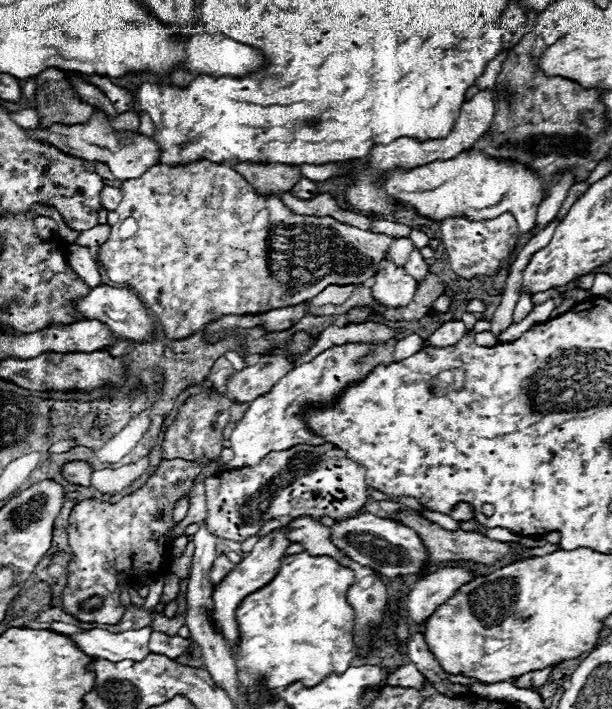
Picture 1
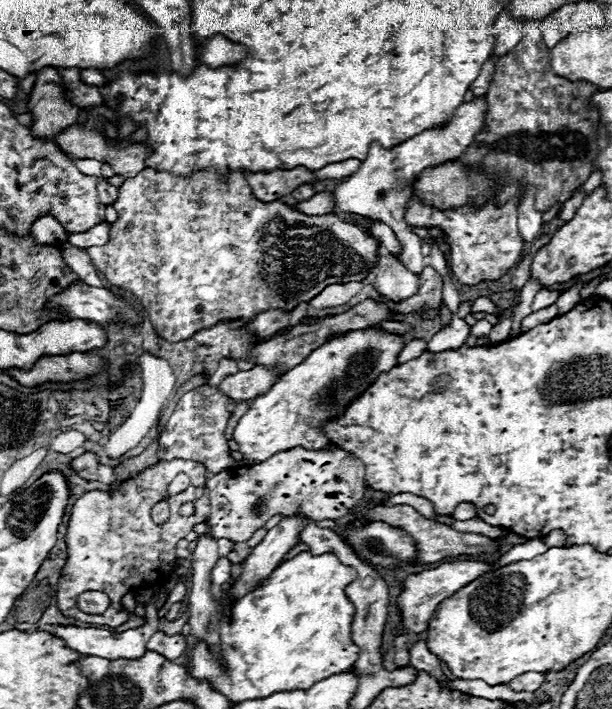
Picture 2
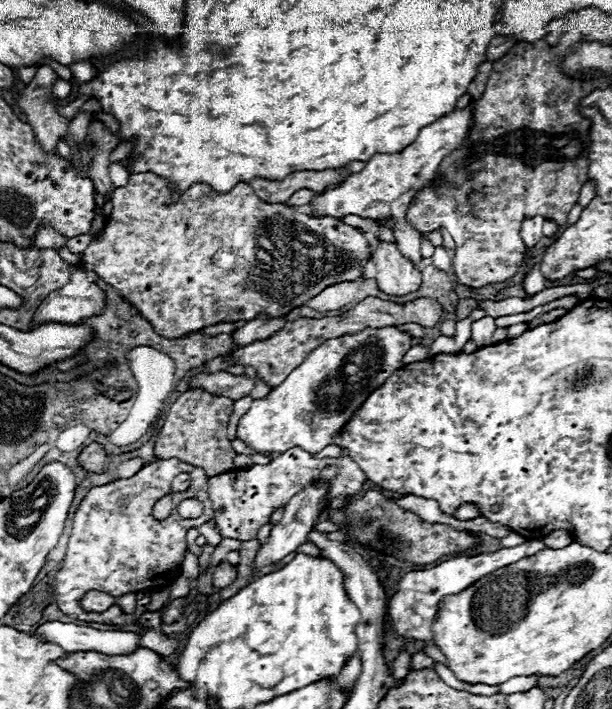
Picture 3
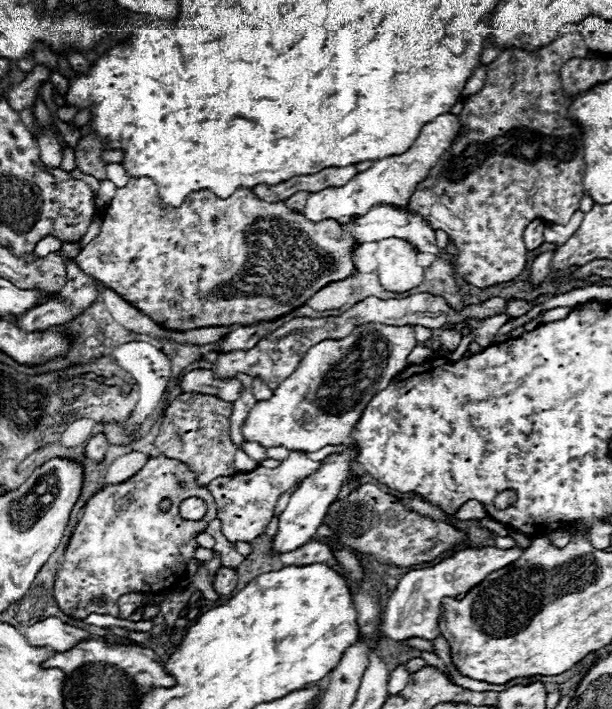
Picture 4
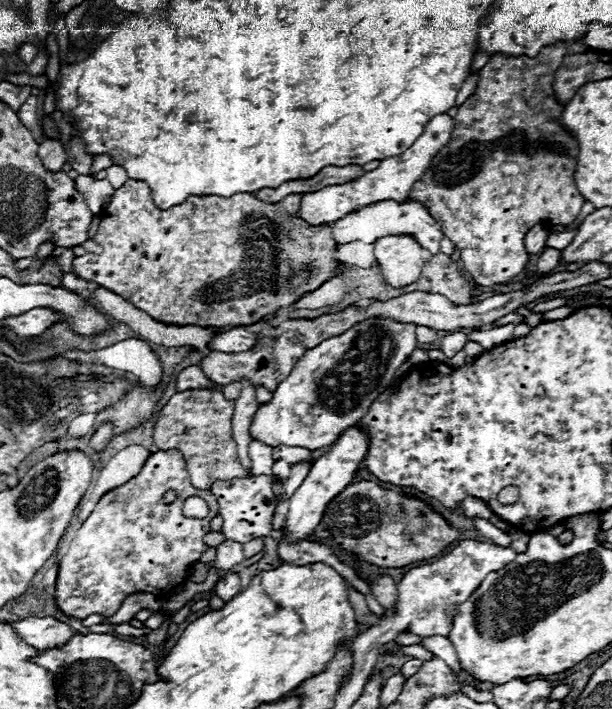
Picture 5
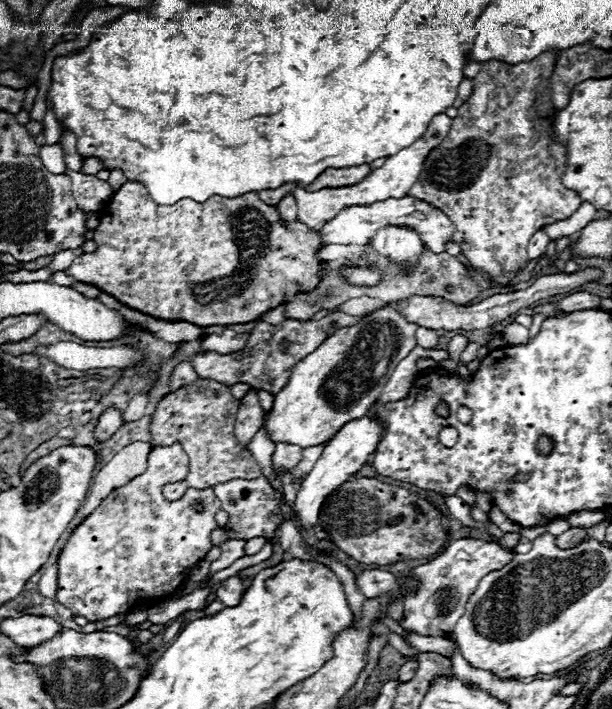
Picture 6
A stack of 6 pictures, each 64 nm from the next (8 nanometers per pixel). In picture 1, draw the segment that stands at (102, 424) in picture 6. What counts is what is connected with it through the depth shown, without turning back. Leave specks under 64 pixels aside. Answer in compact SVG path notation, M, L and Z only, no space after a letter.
M74 460L74 462L68 462L64 468L62 468L62 474L66 476L66 480L74 482L74 484L82 484L82 486L88 486L90 480L92 480L92 466L84 460Z

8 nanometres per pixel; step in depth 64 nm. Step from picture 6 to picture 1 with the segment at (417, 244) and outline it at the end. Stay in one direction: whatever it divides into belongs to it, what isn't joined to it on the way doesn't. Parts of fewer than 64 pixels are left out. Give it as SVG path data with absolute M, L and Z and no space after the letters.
M384 260L384 266L380 266L374 278L372 296L390 308L406 306L418 288L418 282L390 260Z

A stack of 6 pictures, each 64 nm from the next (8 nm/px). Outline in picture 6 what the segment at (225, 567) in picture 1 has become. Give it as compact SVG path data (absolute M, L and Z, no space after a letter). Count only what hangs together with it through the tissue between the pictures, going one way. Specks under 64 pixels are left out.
M232 576L232 578L224 580L224 582L218 586L216 596L218 596L218 600L220 600L224 606L236 606L236 604L240 602L244 590L246 590L246 588L244 588L242 580L240 580L238 576Z

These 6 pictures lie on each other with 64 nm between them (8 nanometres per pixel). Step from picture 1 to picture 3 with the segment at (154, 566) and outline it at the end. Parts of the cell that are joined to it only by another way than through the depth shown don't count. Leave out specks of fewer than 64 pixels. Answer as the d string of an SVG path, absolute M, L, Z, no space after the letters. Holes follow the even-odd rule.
M176 458L154 460L140 468L132 478L92 488L78 506L72 520L66 558L60 572L54 578L56 604L64 614L74 616L78 620L100 624L126 624L126 614L120 610L120 606L112 606L104 612L86 612L82 610L80 600L90 590L100 590L110 594L112 598L118 598L128 592L140 592L150 588L156 590L158 586L172 584L176 572L184 564L184 554L188 552L188 530L198 528L212 518L214 510L212 500L208 496L208 478L204 476L204 470L180 462ZM178 474L188 474L192 484L188 490L172 494L172 482ZM166 494L172 494L174 508L168 518L156 520L152 516L154 504ZM186 498L198 498L204 504L206 510L200 518L186 520L178 514L176 508Z

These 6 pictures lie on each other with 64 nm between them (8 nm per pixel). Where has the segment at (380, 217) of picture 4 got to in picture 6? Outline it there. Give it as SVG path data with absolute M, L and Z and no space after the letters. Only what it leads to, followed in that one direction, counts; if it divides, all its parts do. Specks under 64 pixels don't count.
M408 196L408 198L388 198L384 202L374 202L372 206L344 208L344 210L340 210L340 214L336 214L336 218L332 218L332 222L326 222L324 226L320 226L318 234L320 234L322 244L368 244L368 242L372 242L376 230L382 226L388 226L388 224L408 226L408 228L416 230L420 234L424 246L436 254L444 252L444 244L452 242L452 236L456 232L456 226L442 210L436 210L432 204L426 204L424 200L416 200L416 198Z

